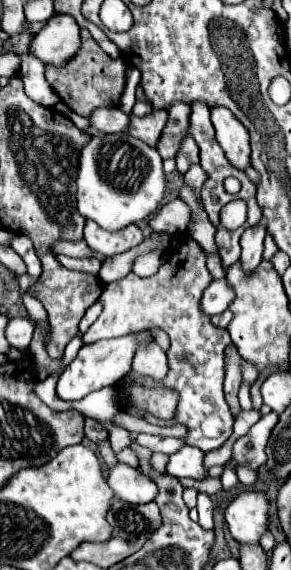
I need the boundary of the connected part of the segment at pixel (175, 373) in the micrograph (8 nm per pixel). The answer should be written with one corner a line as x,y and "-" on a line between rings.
188,237
180,239
177,247
171,251
170,257
152,277
140,279
138,275
128,275
120,281
108,283
100,295
104,309
98,317
98,311
92,307
84,313
80,321
80,333
84,343
96,343
100,339
114,339
128,335
132,331
144,331
159,327
164,329
170,337
168,349
168,373
162,381
154,381
150,377
142,377
138,371
130,371
124,375
124,383
128,385
142,385
142,387
156,387
156,389
170,389
178,393
178,409
172,421
160,421
158,417
138,409
128,397
122,403
124,413
132,417
140,417
152,425
186,425
188,435
184,437
186,445
198,447
202,451
216,451
220,449
228,437
232,435
234,417
224,397
222,381
224,381
224,349
230,345
230,335
226,329
218,329
210,323
200,311
200,297
202,291
210,285
212,277
206,269
206,255
200,245

